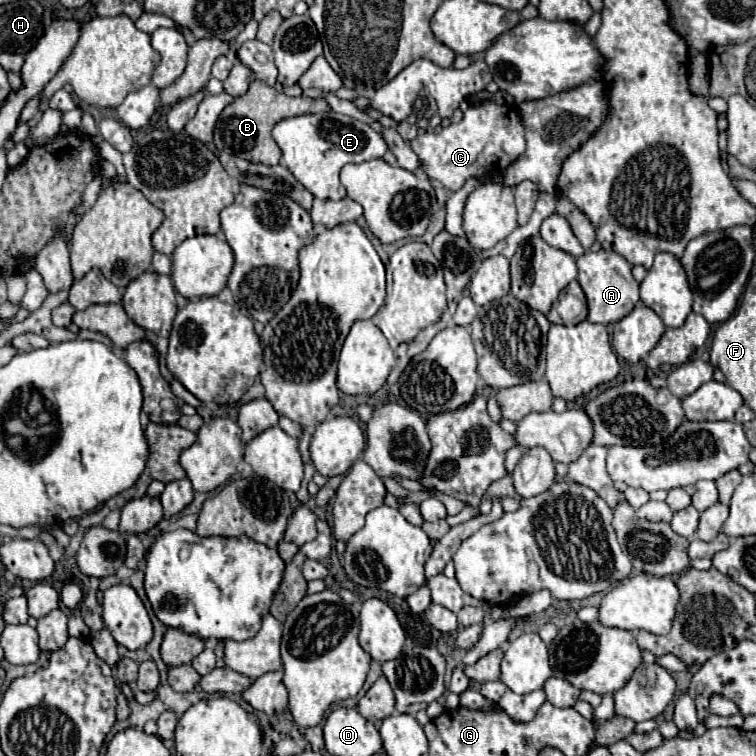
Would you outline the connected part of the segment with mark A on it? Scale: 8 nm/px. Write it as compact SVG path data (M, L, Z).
M600 249L598 253L586 251L578 259L578 283L582 285L586 297L588 297L588 321L610 325L618 319L626 317L638 303L638 283L632 277L632 265L618 253Z

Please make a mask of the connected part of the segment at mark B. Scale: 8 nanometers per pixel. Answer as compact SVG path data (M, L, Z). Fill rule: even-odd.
M252 81L250 89L234 99L218 117L216 129L214 129L214 145L218 151L238 155L240 159L252 161L252 163L266 163L266 165L278 165L280 161L280 147L272 141L272 127L286 119L286 117L296 117L296 115L306 115L306 113L322 113L328 111L330 107L326 105L324 99L312 99L310 97L288 97L274 87L262 83L262 81Z

